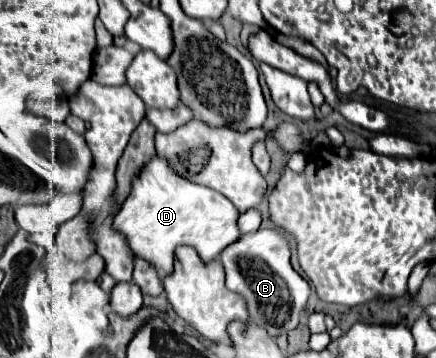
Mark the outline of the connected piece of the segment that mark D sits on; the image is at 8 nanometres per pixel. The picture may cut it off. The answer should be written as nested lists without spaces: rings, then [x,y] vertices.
[[[153,156],[131,180],[129,196],[121,204],[113,224],[127,236],[139,258],[149,260],[161,274],[169,274],[173,270],[175,246],[179,244],[193,246],[205,262],[213,260],[227,244],[233,244],[241,236],[237,216],[239,212],[223,194],[181,178],[167,160]]]

